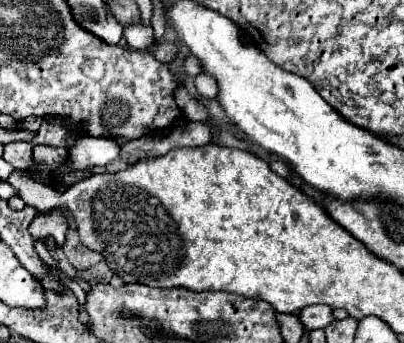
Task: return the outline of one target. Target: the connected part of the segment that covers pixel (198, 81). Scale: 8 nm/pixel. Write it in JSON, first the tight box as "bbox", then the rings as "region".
{"bbox":[194,75,216,97],"region":[[[198,75],[196,79],[194,79],[194,85],[196,85],[196,91],[198,91],[198,95],[202,95],[202,97],[216,97],[216,81],[212,81],[208,75]]]}

